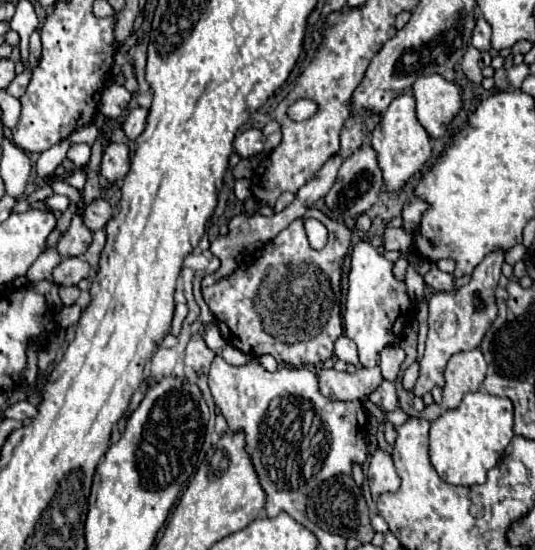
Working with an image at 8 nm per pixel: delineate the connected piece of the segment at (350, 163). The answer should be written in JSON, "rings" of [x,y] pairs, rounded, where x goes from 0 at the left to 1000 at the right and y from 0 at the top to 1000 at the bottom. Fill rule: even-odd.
{"rings":[[[680,262],[669,276],[662,276],[662,284],[654,284],[650,291],[639,295],[639,302],[632,309],[632,324],[606,364],[609,364],[613,382],[621,385],[621,396],[662,396],[662,393],[692,382],[692,375],[707,360],[710,342],[714,342],[714,313],[707,305],[699,273],[692,269],[692,262]]]}

